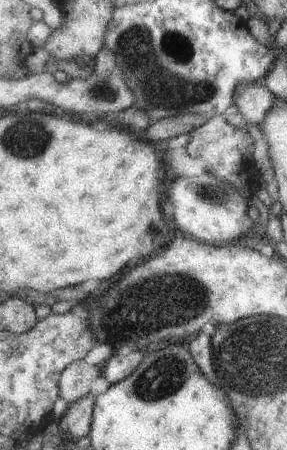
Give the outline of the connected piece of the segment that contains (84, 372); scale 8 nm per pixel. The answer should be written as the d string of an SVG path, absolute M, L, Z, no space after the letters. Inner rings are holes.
M84 359L69 363L59 374L59 398L68 404L85 397L89 393L90 383L99 375L101 373L97 367L89 365Z

